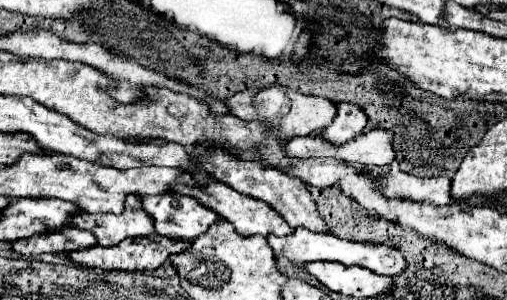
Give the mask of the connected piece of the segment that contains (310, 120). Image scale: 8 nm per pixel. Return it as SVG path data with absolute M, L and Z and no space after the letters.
M285 88L285 91L292 101L290 113L280 119L274 119L274 121L270 121L270 119L264 121L264 123L270 123L270 127L276 127L276 125L280 127L278 137L288 141L290 137L310 135L316 129L324 129L326 125L332 123L334 115L336 115L334 103L330 103L324 97L302 95L290 88Z

